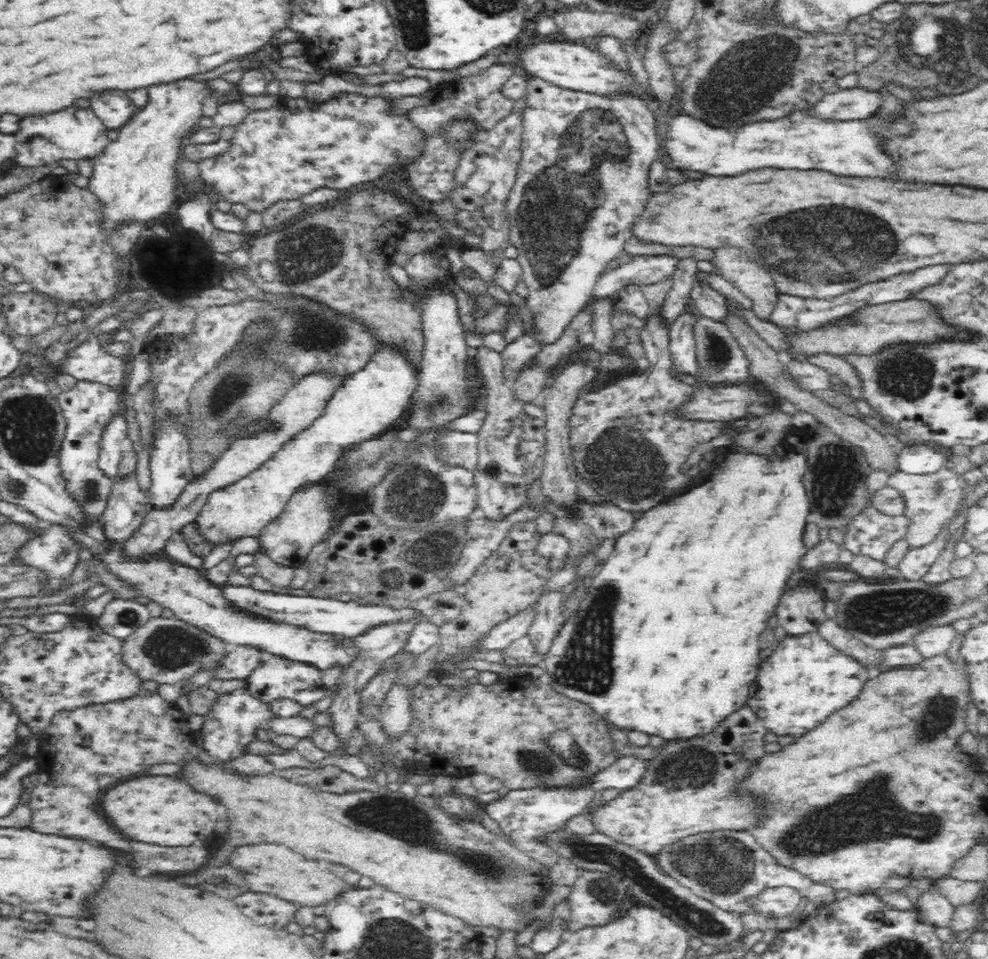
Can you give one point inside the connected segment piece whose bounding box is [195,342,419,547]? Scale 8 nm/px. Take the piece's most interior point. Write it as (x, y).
(371, 401)

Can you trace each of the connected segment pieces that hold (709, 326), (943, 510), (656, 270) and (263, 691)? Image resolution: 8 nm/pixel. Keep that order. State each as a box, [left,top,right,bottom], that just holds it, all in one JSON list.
[[694,316,751,386],[886,467,968,546],[592,255,678,302],[246,655,326,707]]

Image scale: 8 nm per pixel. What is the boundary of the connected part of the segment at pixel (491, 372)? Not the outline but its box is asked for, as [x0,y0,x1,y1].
[473,345,546,520]

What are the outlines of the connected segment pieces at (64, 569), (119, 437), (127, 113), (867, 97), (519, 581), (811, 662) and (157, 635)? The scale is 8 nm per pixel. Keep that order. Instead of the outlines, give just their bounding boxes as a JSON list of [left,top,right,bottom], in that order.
[[19,525,80,591],[98,414,131,479],[90,92,136,130],[810,87,888,120],[436,521,556,668],[748,634,871,736],[123,617,230,684]]

